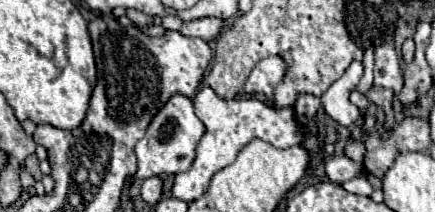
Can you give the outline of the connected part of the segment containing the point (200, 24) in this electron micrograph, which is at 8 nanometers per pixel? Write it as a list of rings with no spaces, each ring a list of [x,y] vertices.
[[[204,17],[204,19],[194,19],[190,23],[184,23],[180,33],[186,37],[200,37],[204,41],[210,41],[220,33],[220,27],[222,27],[222,19]]]

